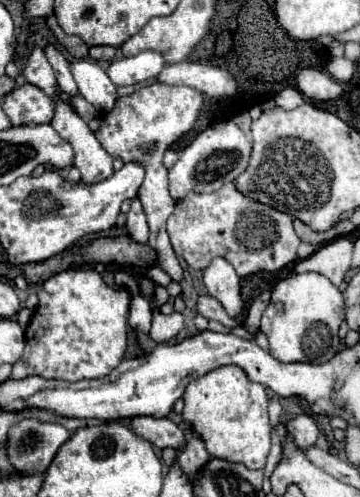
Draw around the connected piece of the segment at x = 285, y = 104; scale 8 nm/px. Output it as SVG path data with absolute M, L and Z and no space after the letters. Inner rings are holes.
M287 87L287 89L283 89L283 91L279 91L279 93L275 95L275 103L277 103L281 109L295 109L295 107L299 107L303 101L305 101L303 95L301 95L295 87Z

